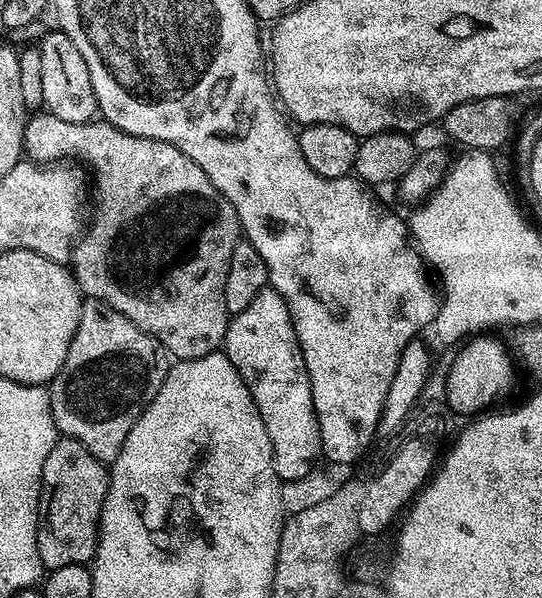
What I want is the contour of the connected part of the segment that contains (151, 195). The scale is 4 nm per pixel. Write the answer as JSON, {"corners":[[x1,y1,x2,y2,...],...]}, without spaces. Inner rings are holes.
{"corners":[[35,113,27,120,27,128,24,129,23,150,26,158,36,165,51,165,58,159,80,159,83,163,91,166,91,171,95,174,95,216,91,219,91,224,87,227,87,232,78,236,73,247,73,254,69,260,70,270,75,277,75,283,80,292,88,299,96,299,129,317,137,329,149,333,158,343,167,350,168,356,176,360,196,359,205,357,209,353,220,350,223,345,223,338,227,336,227,325,229,316,225,309,225,276,229,273,229,257,233,257,233,245,241,241,241,228,239,218,229,205,229,201,224,195,219,194,218,189,209,181,205,169,197,165,181,149,169,145,165,141,157,141,149,137,139,137,117,129,112,123,106,121,92,121,89,123,74,123,73,121,61,121,57,117,46,113]]}

